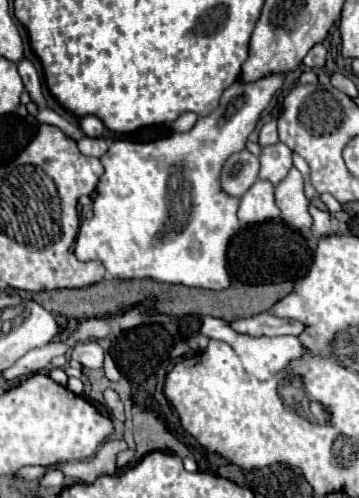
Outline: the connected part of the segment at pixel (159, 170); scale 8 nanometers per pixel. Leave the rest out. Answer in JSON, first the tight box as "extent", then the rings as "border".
{"extent":[75,73,285,289],"border":[[[283,73],[265,75],[257,81],[235,81],[221,95],[219,107],[197,121],[187,133],[173,133],[171,137],[151,143],[113,141],[109,151],[101,157],[105,173],[97,185],[93,201],[93,219],[81,223],[75,255],[79,261],[101,261],[107,269],[107,279],[153,279],[157,283],[185,285],[197,289],[227,289],[227,245],[239,231],[235,197],[227,197],[219,189],[219,173],[227,157],[245,149],[249,133],[255,129],[261,113],[271,103],[273,95],[285,83]]]}

